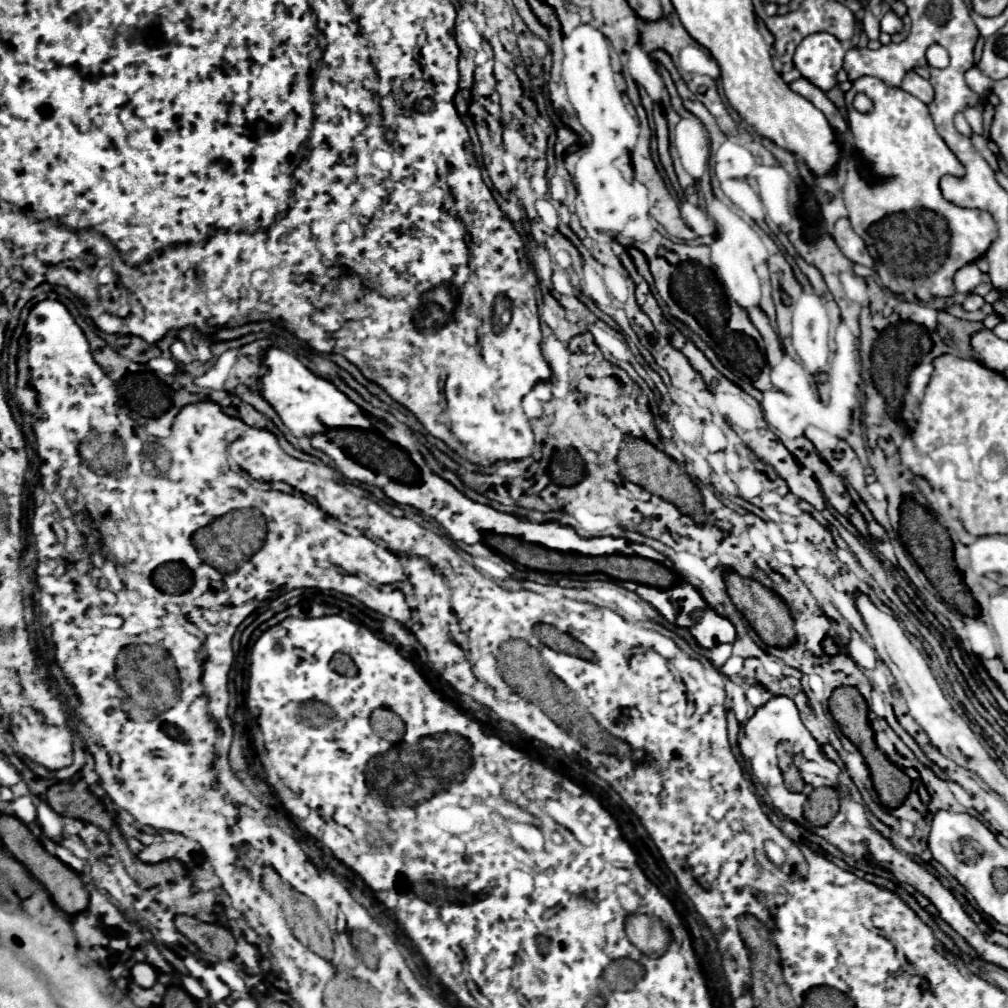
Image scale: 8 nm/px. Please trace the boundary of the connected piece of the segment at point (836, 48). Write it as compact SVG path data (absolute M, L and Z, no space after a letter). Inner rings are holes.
M810 34L796 48L792 62L802 78L808 78L816 88L828 92L838 84L836 74L842 68L844 54L846 50L832 34Z

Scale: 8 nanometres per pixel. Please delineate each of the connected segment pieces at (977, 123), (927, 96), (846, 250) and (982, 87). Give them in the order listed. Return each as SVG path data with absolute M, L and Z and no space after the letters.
M966 108L966 110L964 110L964 116L966 116L968 124L972 126L972 130L974 130L976 134L982 134L982 132L984 132L984 128L982 128L982 114L980 114L980 110L976 110L976 108Z
M908 72L902 80L902 86L900 86L904 92L916 96L918 100L922 100L924 104L930 104L932 98L934 98L934 88L930 86L928 80L920 78L916 72Z
M848 218L836 220L832 238L836 240L838 248L842 250L842 254L844 254L846 258L850 258L852 262L862 264L862 266L874 266L874 260L872 260L872 256L868 254L864 240L852 230Z
M974 64L974 66L966 72L966 84L968 84L974 92L984 94L984 92L992 86L992 80L990 80L984 72L980 72L980 68Z

